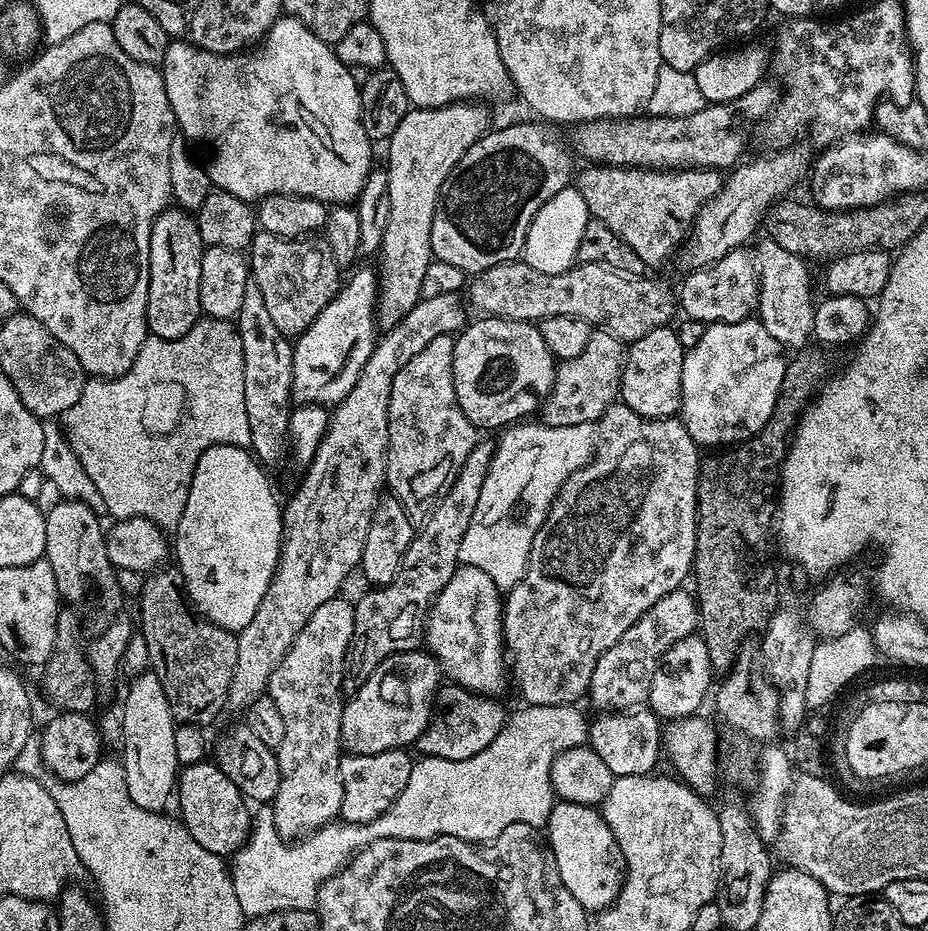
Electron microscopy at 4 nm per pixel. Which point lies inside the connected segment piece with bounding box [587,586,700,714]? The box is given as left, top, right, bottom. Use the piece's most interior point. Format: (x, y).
(622, 679)

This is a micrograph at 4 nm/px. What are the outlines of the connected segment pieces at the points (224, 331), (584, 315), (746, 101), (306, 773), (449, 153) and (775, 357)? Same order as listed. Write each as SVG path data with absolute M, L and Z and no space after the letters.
M201 318L196 325L190 329L185 336L177 340L163 340L157 336L149 335L145 340L142 350L138 350L138 358L134 366L126 374L116 376L112 380L103 378L88 378L84 381L82 394L78 394L78 402L70 406L62 417L64 436L69 440L74 454L78 456L91 481L98 488L102 498L105 500L107 514L112 515L117 521L132 518L142 518L154 523L163 530L174 530L182 518L182 510L186 510L186 498L190 490L192 475L196 469L198 458L210 446L215 444L229 444L239 448L248 448L251 442L251 430L249 419L246 414L245 395L243 393L242 370L244 369L244 355L242 354L242 342L240 333L227 320L214 320Z
M514 259L473 275L466 284L466 300L480 311L477 313L481 317L497 316L503 320L529 322L539 322L547 317L578 317L611 331L629 344L652 330L667 327L678 312L675 293L648 279L646 276L627 276L598 263L577 263L560 274L545 274L523 260Z
M758 83L754 90L746 90L742 98L734 98L730 102L705 103L698 114L689 116L637 114L618 120L586 120L571 129L571 147L577 157L585 156L596 166L728 170L741 163L752 131L756 127L759 129L771 117L782 99L781 89L775 83L768 83Z
M337 598L330 602L322 602L318 610L314 610L310 622L302 626L298 638L290 646L286 658L278 662L274 674L270 674L267 696L282 713L282 722L286 725L286 738L282 738L279 748L275 749L276 761L280 767L280 785L276 791L276 799L270 811L276 829L289 841L302 840L318 829L333 823L339 817L342 806L342 774L340 773L340 731L342 730L342 714L346 703L344 690L344 659L354 634L355 603L350 599Z
M461 102L458 104L444 104L441 108L413 107L398 122L398 130L388 137L388 181L390 182L390 222L386 222L386 234L380 243L378 259L378 295L376 297L376 318L381 329L387 330L402 319L422 299L422 278L426 278L426 270L434 259L430 246L430 226L434 222L436 207L440 201L440 190L450 178L454 166L478 142L484 133L489 131L488 112L483 103Z
M759 319L707 325L698 344L685 351L682 362L679 415L690 438L694 438L694 442L705 449L716 450L721 446L740 444L758 434L758 430L766 426L766 418L770 418L774 402L778 402L778 386L782 386L782 376L786 372L787 364L784 345L778 342L778 338L770 335Z

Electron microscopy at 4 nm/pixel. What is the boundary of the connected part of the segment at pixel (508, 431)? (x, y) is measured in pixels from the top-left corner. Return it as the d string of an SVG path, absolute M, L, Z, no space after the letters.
M517 422L499 433L500 441L495 441L490 470L486 474L486 482L482 482L482 494L478 494L478 506L474 506L474 518L470 518L470 526L466 526L466 534L462 534L462 542L460 543L460 564L469 564L486 574L490 574L490 578L496 584L496 587L501 590L510 590L515 584L523 581L526 570L528 569L530 546L534 546L534 534L538 534L542 522L546 522L550 506L554 502L556 495L562 490L566 478L570 478L570 474L574 474L579 468L586 466L592 461L592 453L596 451L596 441L598 439L597 429L590 424L550 426L543 422L537 422L537 424L528 423L532 422Z

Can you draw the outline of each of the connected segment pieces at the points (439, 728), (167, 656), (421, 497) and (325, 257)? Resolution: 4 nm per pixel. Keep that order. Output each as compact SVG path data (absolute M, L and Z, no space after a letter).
M445 683L438 693L438 711L433 715L428 728L420 735L418 748L424 756L465 760L482 754L498 738L506 723L506 711L499 699L469 692L461 684Z
M171 566L161 567L154 571L143 581L142 587L138 593L140 599L140 626L138 632L144 636L146 646L149 647L150 670L162 682L162 690L166 690L166 698L172 707L172 715L180 724L195 724L197 726L208 726L208 723L219 714L225 711L228 702L228 691L230 690L230 682L234 678L234 668L238 662L238 642L236 641L237 633L228 632L222 626L218 626L214 622L210 622L206 617L197 614L192 606L188 593L184 591L184 576L181 574L179 567Z
M439 336L428 343L419 354L414 354L392 383L390 410L388 411L388 465L384 471L386 488L399 500L410 514L427 513L452 488L452 483L462 470L466 458L478 443L478 429L466 418L462 406L458 406L454 386L454 346L452 336Z
M262 230L252 240L250 249L252 282L262 291L266 310L269 311L274 326L289 338L298 337L306 331L342 287L339 264L333 259L332 252L325 243L308 244L305 248L296 247L300 246Z

